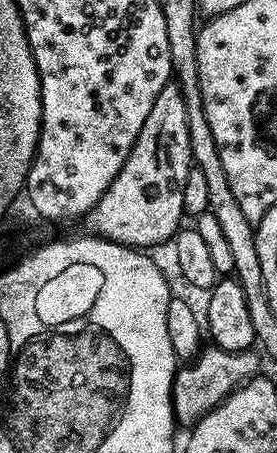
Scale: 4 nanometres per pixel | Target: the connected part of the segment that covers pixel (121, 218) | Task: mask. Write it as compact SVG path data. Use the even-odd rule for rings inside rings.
M169 82L161 90L156 103L152 104L116 180L108 186L104 196L100 196L98 203L86 213L85 233L141 250L150 250L152 246L169 243L178 233L182 224L180 222L184 219L184 186L193 166L187 105L184 104L182 90L177 83Z

